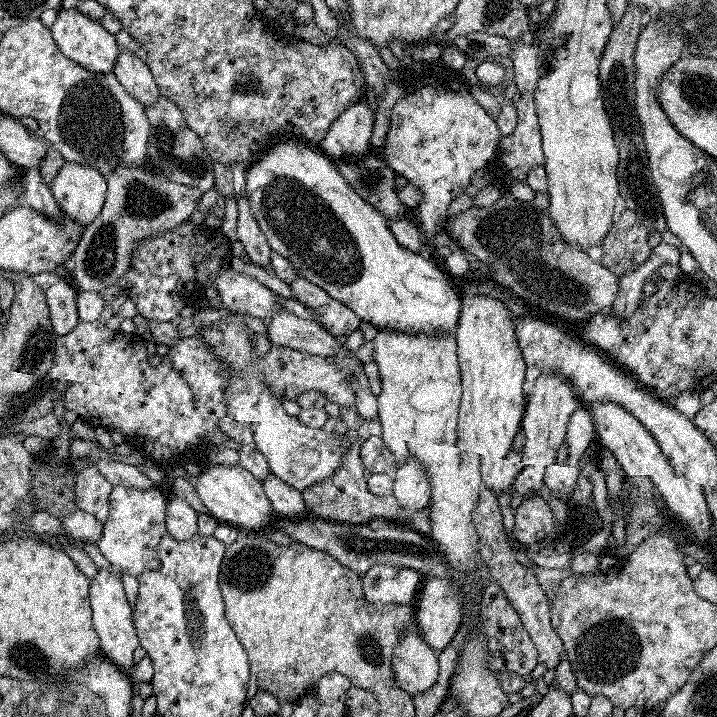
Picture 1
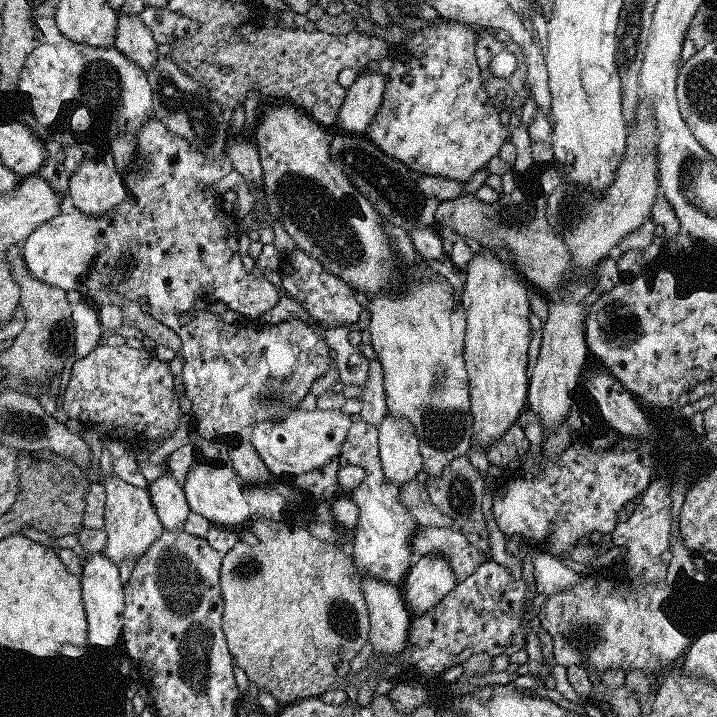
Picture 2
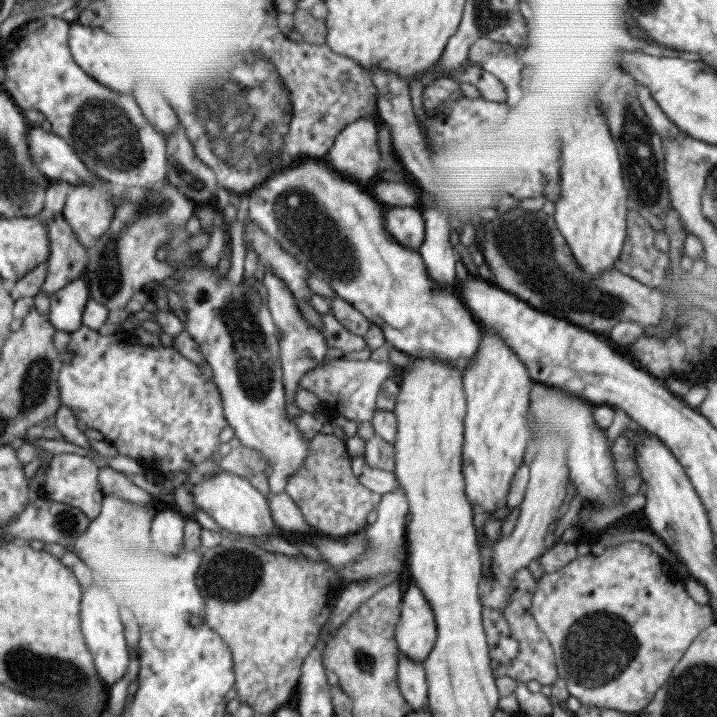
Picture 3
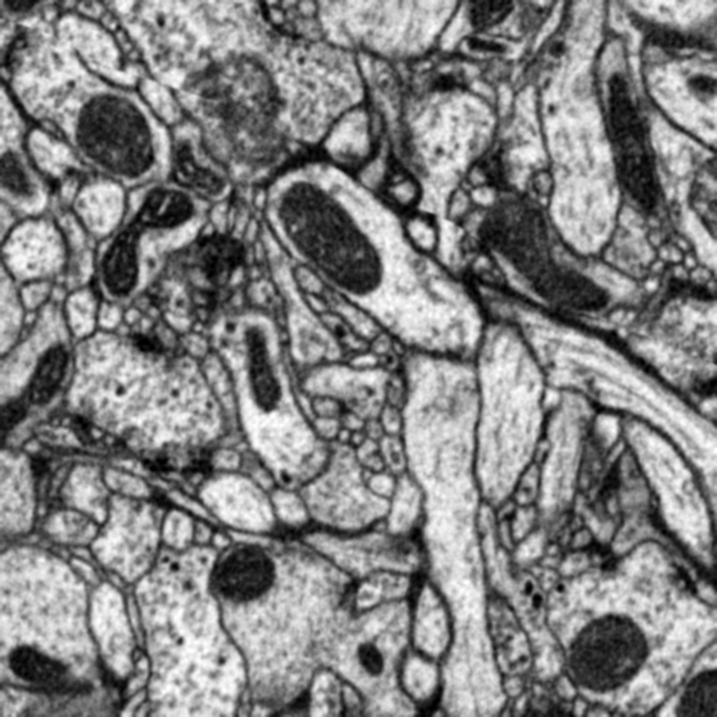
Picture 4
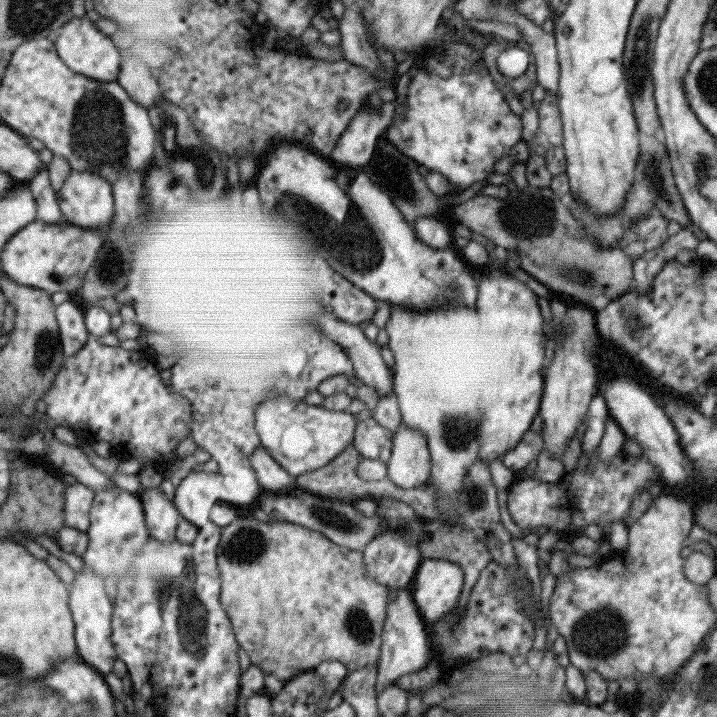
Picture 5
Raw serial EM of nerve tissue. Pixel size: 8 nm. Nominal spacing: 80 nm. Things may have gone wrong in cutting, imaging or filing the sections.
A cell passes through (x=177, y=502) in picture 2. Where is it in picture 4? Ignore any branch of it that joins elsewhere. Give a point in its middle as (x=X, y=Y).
(x=179, y=526)

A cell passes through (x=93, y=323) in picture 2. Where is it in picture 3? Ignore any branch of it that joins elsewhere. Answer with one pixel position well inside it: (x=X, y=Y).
(x=67, y=309)

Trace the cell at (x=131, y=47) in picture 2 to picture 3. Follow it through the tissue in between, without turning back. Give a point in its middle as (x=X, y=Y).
(x=158, y=112)

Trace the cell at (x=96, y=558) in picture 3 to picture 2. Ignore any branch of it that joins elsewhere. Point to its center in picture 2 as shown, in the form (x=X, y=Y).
(x=132, y=524)

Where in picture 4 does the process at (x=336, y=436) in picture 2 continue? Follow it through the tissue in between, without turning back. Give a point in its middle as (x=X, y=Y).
(x=251, y=343)

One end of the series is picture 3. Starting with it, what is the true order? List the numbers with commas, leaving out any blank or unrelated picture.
3, 4, 1, 5, 2

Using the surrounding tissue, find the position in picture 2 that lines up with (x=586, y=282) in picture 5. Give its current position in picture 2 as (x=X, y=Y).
(x=573, y=285)

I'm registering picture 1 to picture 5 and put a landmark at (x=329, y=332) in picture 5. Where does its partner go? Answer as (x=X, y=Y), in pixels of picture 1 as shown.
(x=311, y=345)

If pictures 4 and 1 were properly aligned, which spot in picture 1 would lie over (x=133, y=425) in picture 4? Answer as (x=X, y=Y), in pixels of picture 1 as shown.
(x=135, y=423)

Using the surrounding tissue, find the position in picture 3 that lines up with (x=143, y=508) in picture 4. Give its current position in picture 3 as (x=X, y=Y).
(x=133, y=504)

